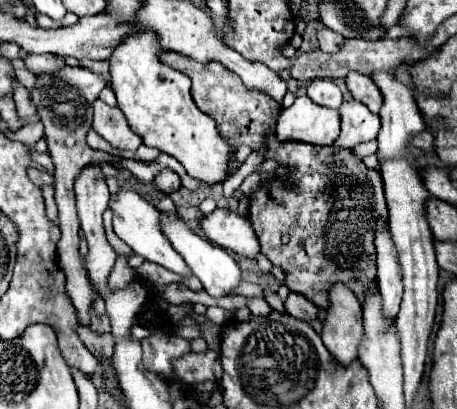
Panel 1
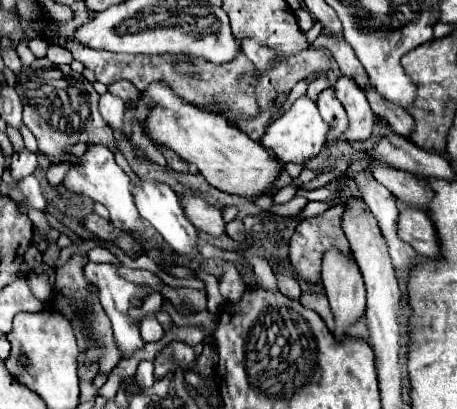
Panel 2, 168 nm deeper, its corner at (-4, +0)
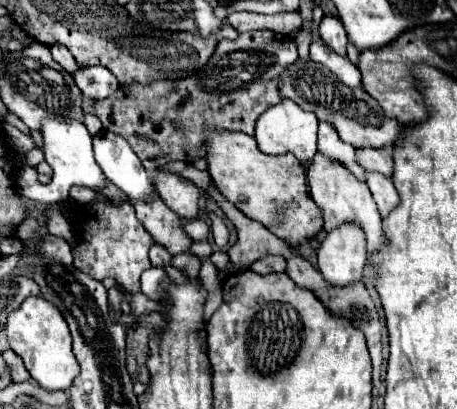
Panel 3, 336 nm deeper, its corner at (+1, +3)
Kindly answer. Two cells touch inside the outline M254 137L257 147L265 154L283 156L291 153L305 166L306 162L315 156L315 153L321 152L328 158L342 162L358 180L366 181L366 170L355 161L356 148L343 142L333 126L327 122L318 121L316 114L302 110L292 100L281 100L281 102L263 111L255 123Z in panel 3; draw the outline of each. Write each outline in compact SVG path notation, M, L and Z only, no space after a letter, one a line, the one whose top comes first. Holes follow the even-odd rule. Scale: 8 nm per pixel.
M284 99L259 115L255 123L254 137L261 152L273 156L291 153L305 166L318 152L319 124L316 114L302 110L292 100Z
M320 122L318 126L318 152L328 158L339 160L358 180L366 181L366 170L355 161L355 147L339 138L333 126Z

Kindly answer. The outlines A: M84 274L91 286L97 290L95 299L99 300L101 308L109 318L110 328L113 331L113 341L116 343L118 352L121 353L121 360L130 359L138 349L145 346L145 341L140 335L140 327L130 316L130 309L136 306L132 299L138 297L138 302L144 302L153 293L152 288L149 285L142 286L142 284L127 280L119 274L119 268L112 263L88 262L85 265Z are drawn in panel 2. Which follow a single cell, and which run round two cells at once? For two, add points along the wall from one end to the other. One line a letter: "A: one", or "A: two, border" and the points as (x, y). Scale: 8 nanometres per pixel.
A: one

